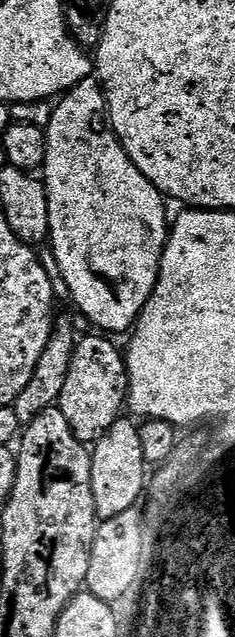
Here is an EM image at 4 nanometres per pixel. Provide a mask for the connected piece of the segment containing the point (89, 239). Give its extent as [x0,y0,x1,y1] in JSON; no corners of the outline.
[43,80,170,334]

